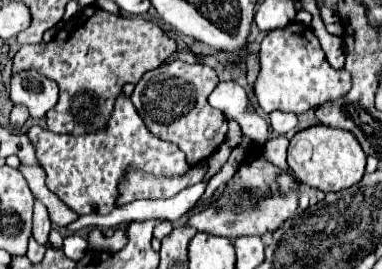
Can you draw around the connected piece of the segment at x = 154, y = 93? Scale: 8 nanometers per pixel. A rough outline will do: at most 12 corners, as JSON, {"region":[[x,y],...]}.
{"region":[[175,59],[147,71],[131,101],[187,163],[227,139],[207,103],[219,77]]}

